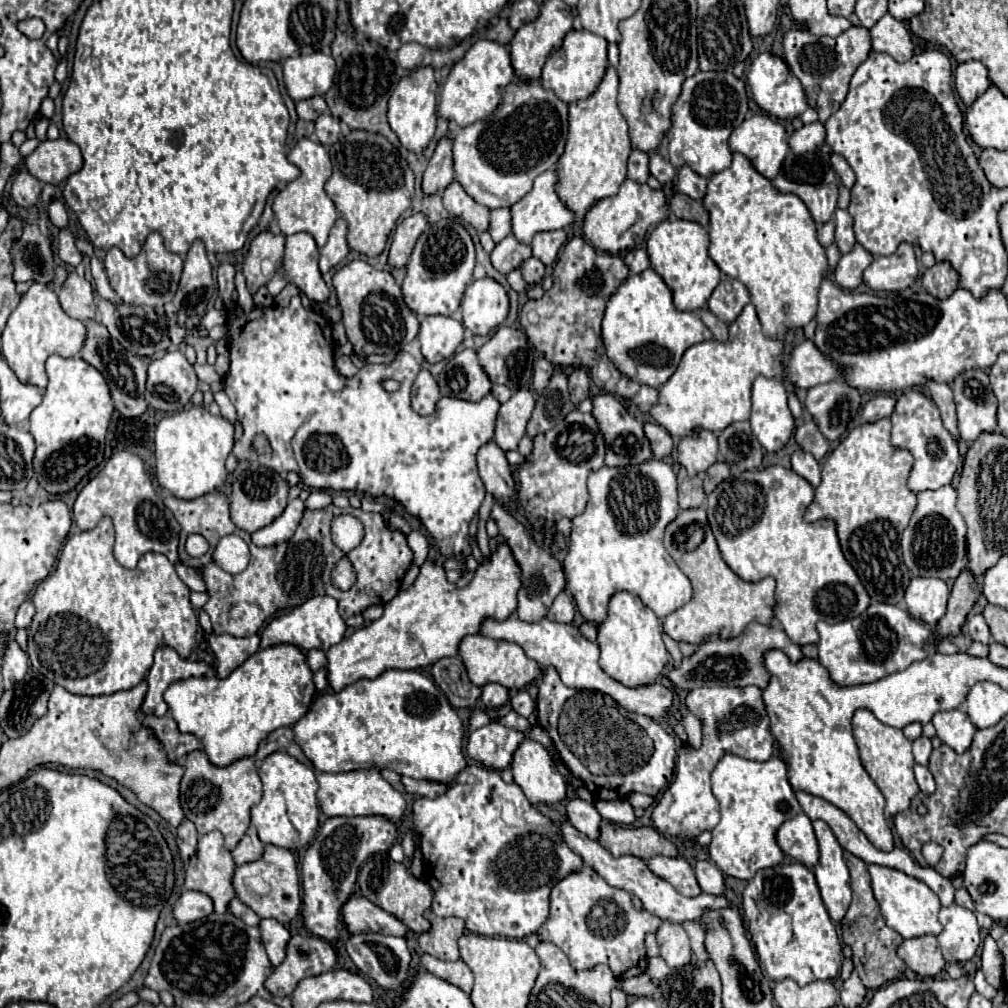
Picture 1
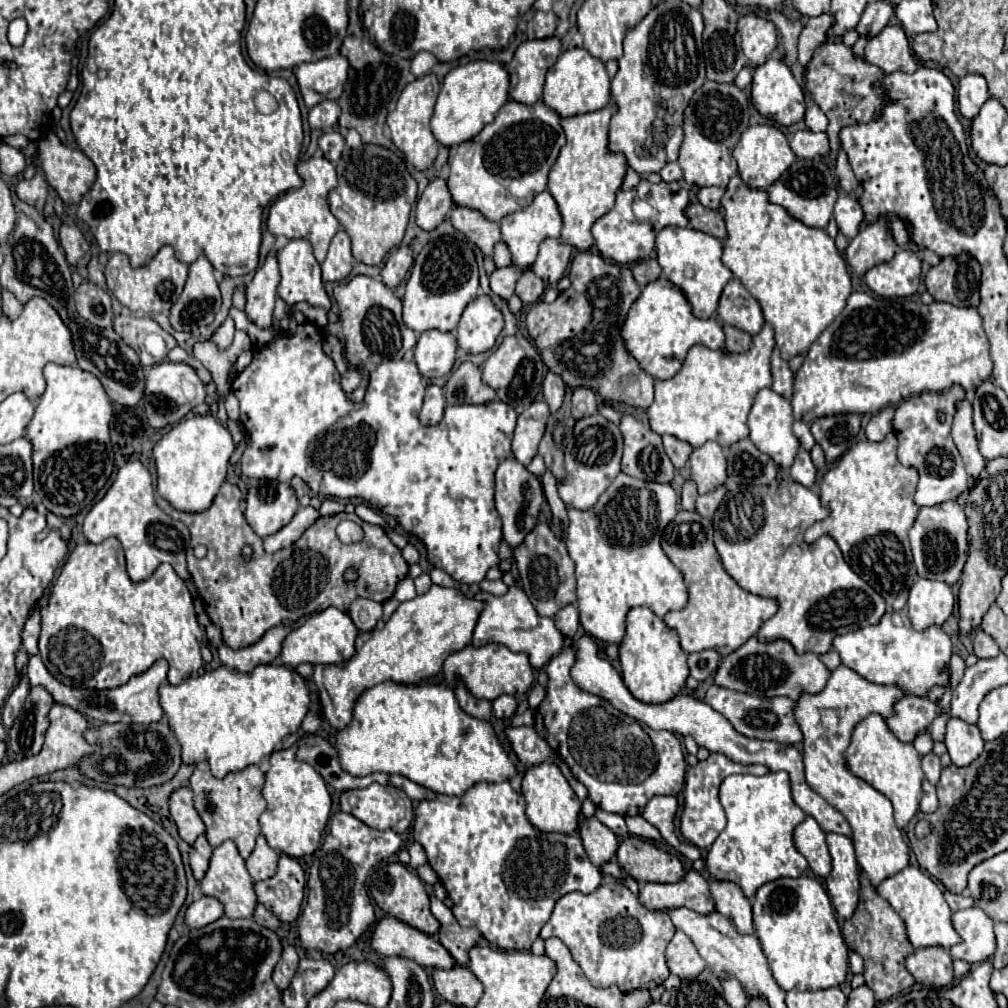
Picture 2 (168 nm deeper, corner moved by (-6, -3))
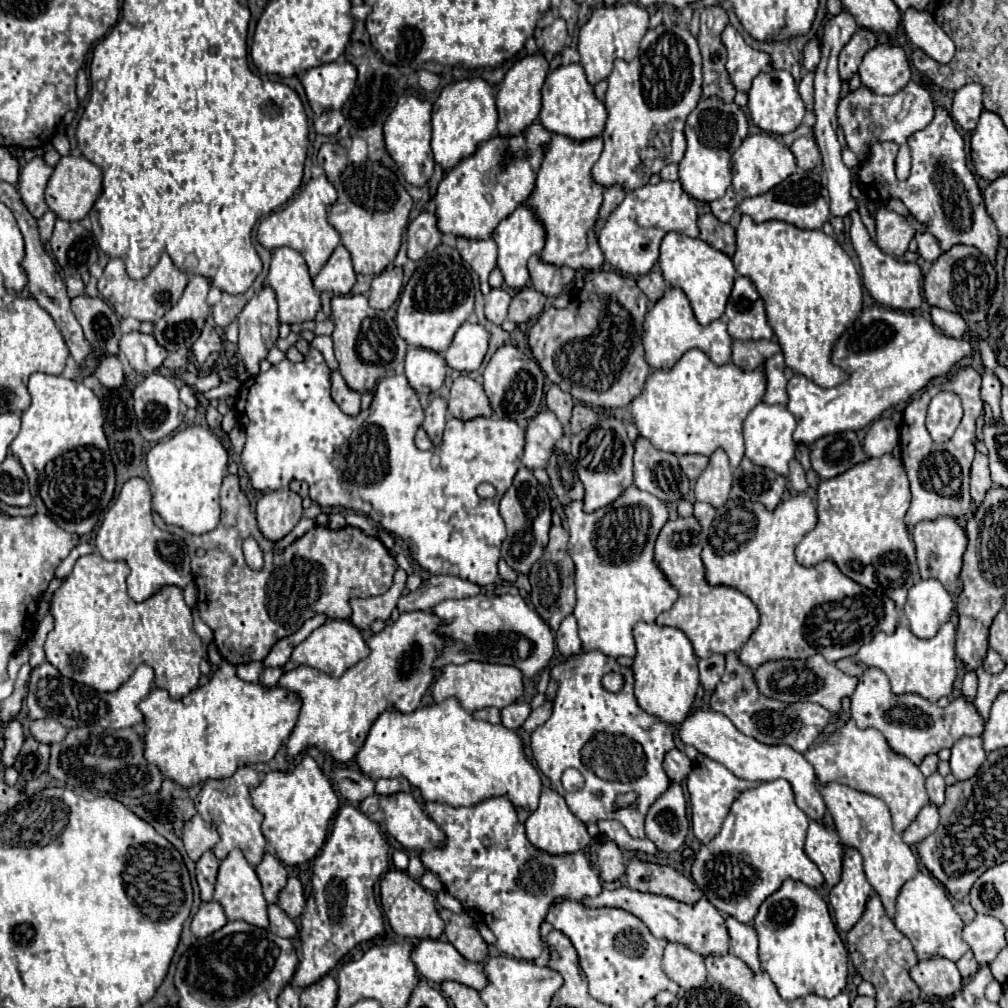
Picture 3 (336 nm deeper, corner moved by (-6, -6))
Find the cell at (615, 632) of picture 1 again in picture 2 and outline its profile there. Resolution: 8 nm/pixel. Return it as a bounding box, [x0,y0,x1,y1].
[620,607,690,703]

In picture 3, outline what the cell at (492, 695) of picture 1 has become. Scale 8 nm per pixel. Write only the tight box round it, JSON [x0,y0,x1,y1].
[502,702,530,730]

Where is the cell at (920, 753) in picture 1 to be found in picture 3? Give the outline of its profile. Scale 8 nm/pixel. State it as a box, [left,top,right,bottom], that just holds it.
[926,772,944,806]

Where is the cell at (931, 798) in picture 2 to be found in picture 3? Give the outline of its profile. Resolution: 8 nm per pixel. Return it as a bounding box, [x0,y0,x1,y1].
[902,802,940,844]

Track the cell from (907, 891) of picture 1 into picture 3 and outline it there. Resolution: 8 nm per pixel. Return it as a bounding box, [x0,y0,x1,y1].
[894,872,968,962]

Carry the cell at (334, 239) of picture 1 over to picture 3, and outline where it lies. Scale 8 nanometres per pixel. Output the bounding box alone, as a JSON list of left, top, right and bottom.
[314,244,356,294]

